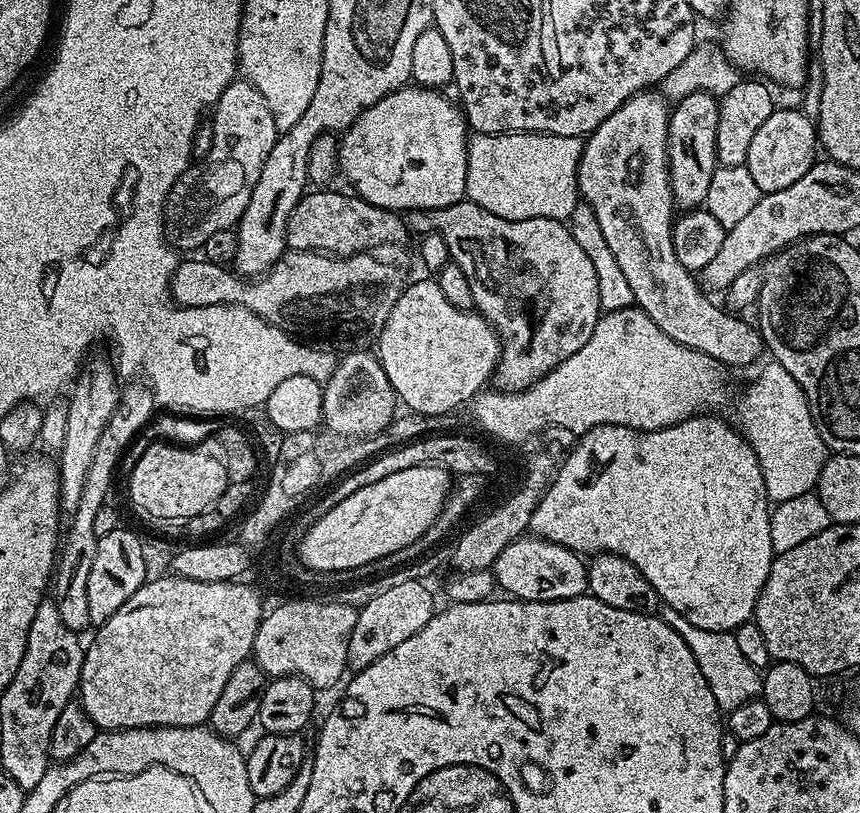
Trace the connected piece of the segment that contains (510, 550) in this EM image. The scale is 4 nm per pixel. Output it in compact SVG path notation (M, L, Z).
M525 534L508 546L492 563L490 569L501 593L518 600L554 602L578 598L588 592L588 566L585 557L566 546L555 544L543 536Z

